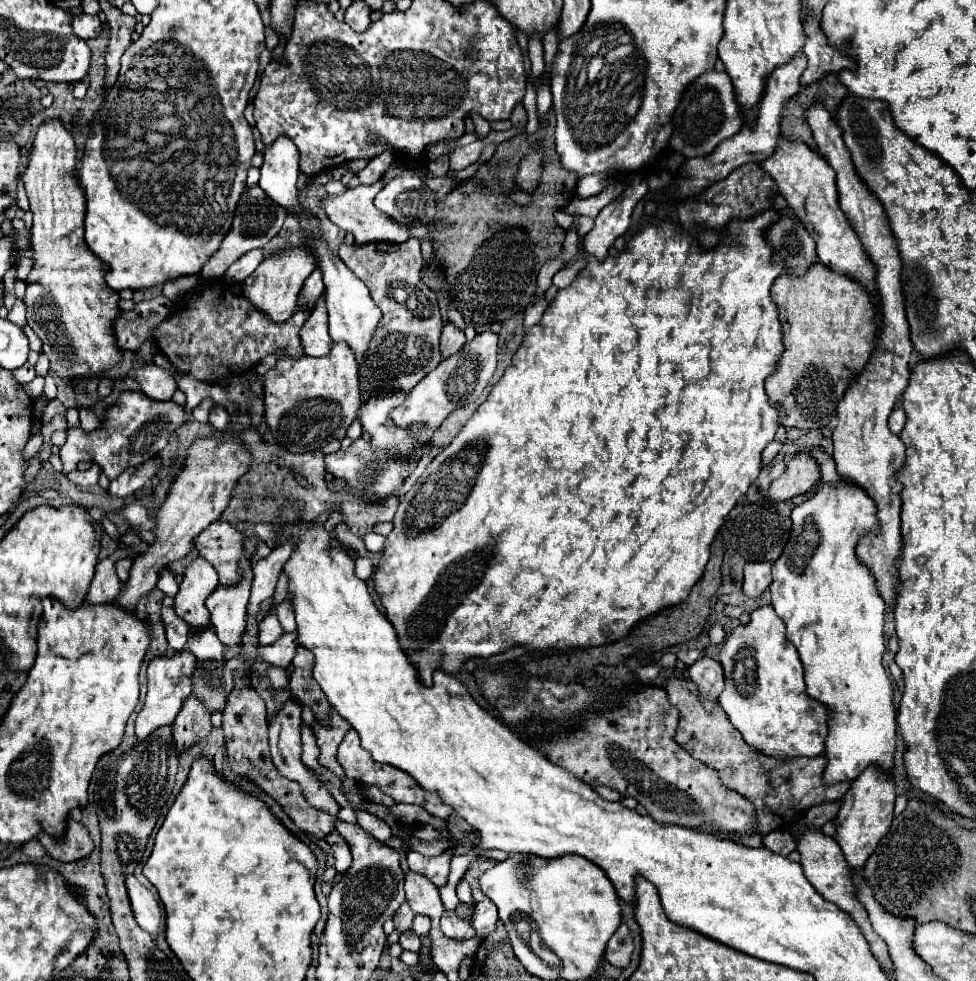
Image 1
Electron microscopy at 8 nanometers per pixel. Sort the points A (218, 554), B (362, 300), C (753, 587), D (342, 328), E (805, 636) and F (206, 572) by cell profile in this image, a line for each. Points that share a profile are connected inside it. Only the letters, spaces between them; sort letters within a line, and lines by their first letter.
A
B D
C
E
F

